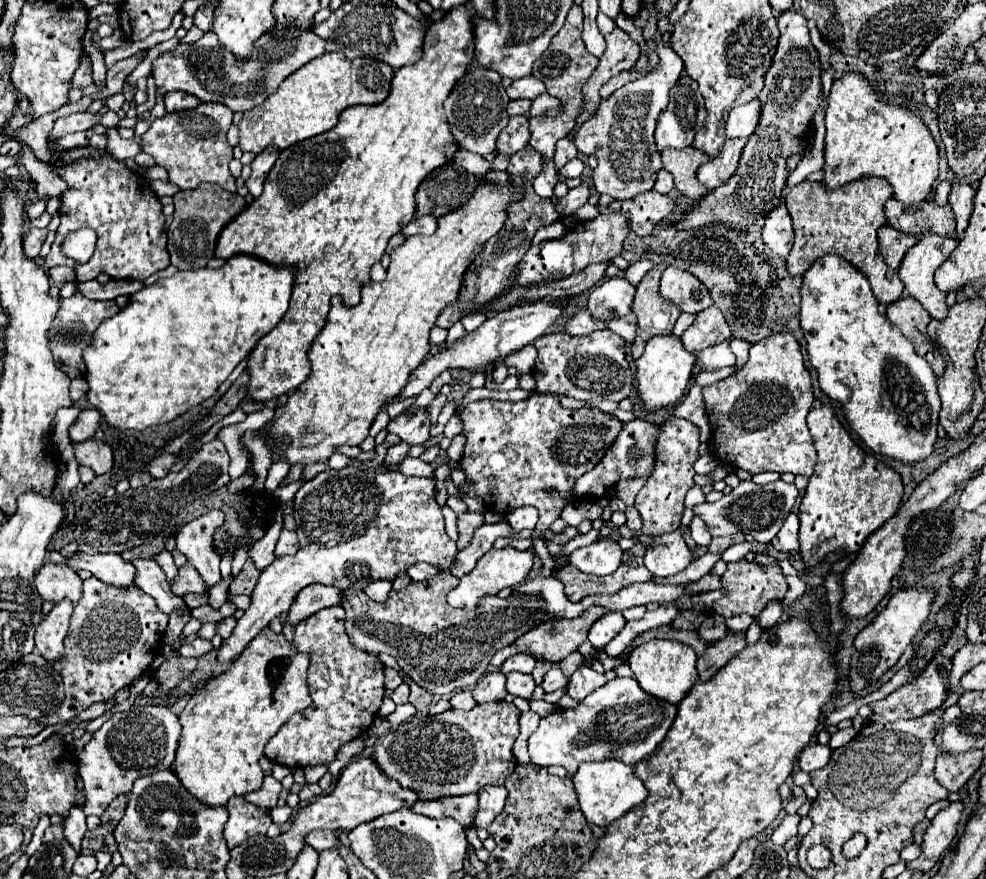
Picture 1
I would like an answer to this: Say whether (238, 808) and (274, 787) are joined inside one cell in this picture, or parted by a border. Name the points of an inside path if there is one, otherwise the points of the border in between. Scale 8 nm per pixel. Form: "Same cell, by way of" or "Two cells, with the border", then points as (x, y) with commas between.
Two cells, with the border (243, 796), (243, 798), (245, 798), (247, 802), (250, 802), (251, 804), (258, 806), (259, 808), (265, 808), (265, 810), (270, 811)

